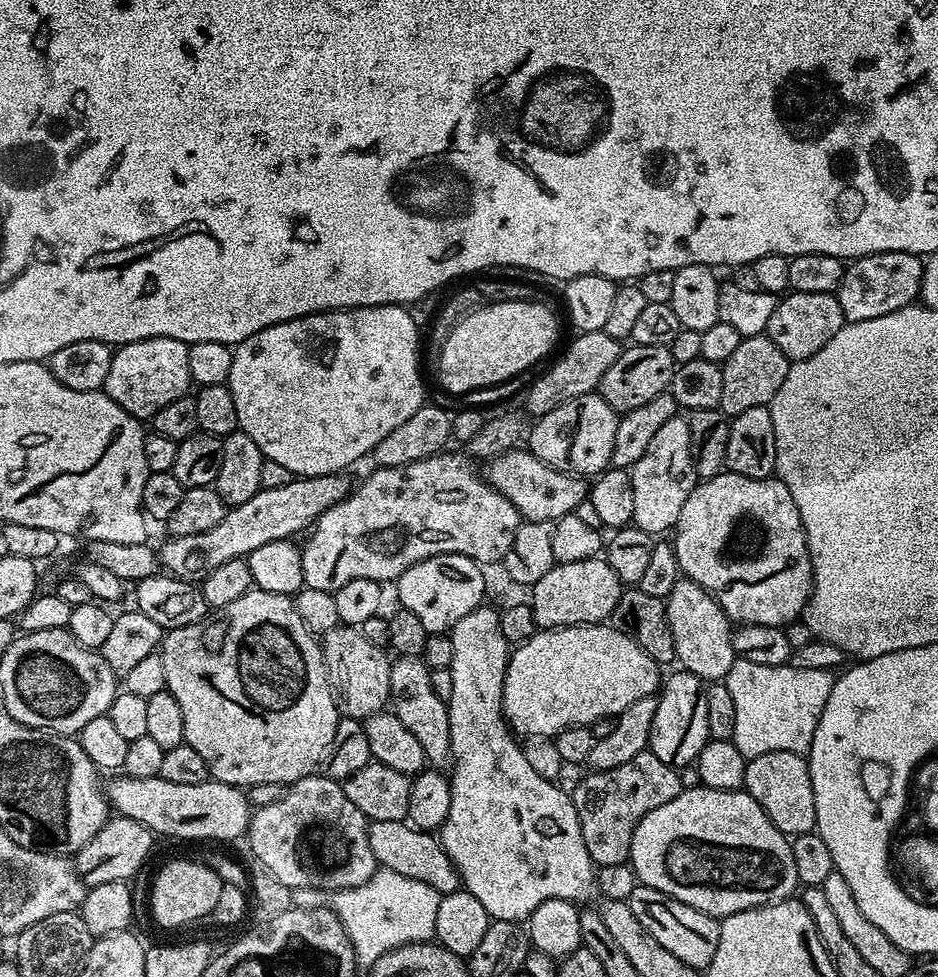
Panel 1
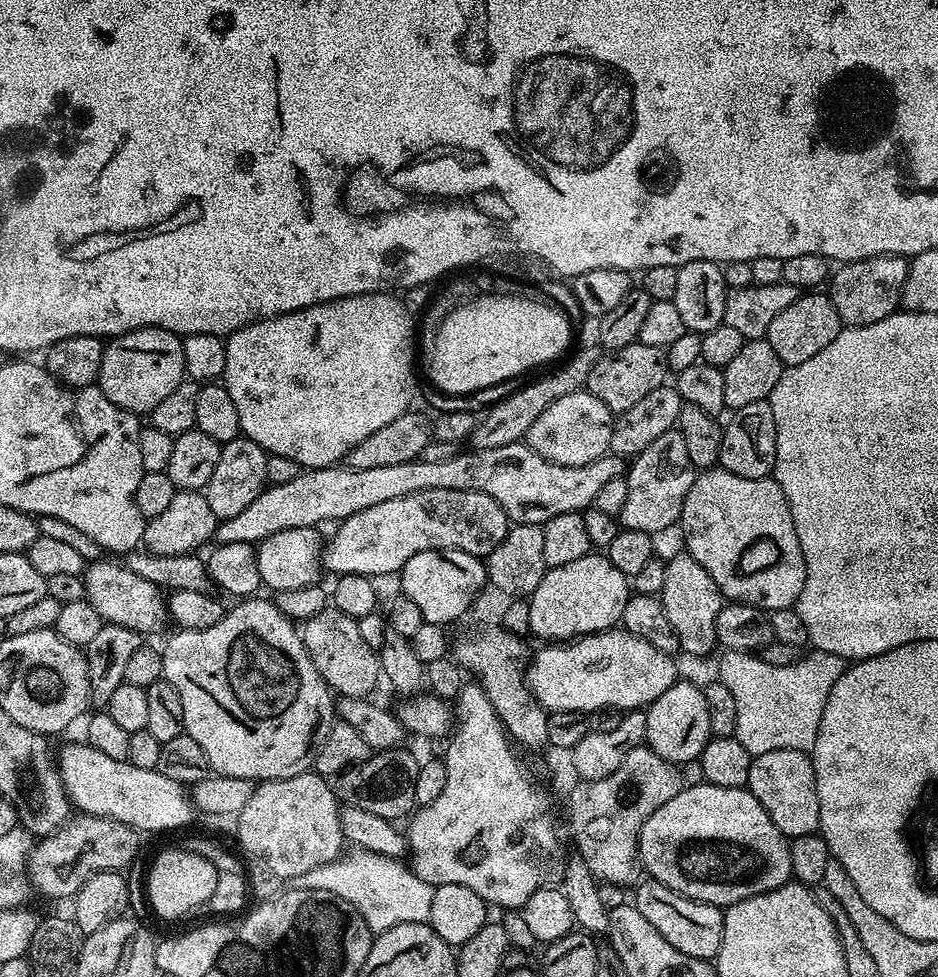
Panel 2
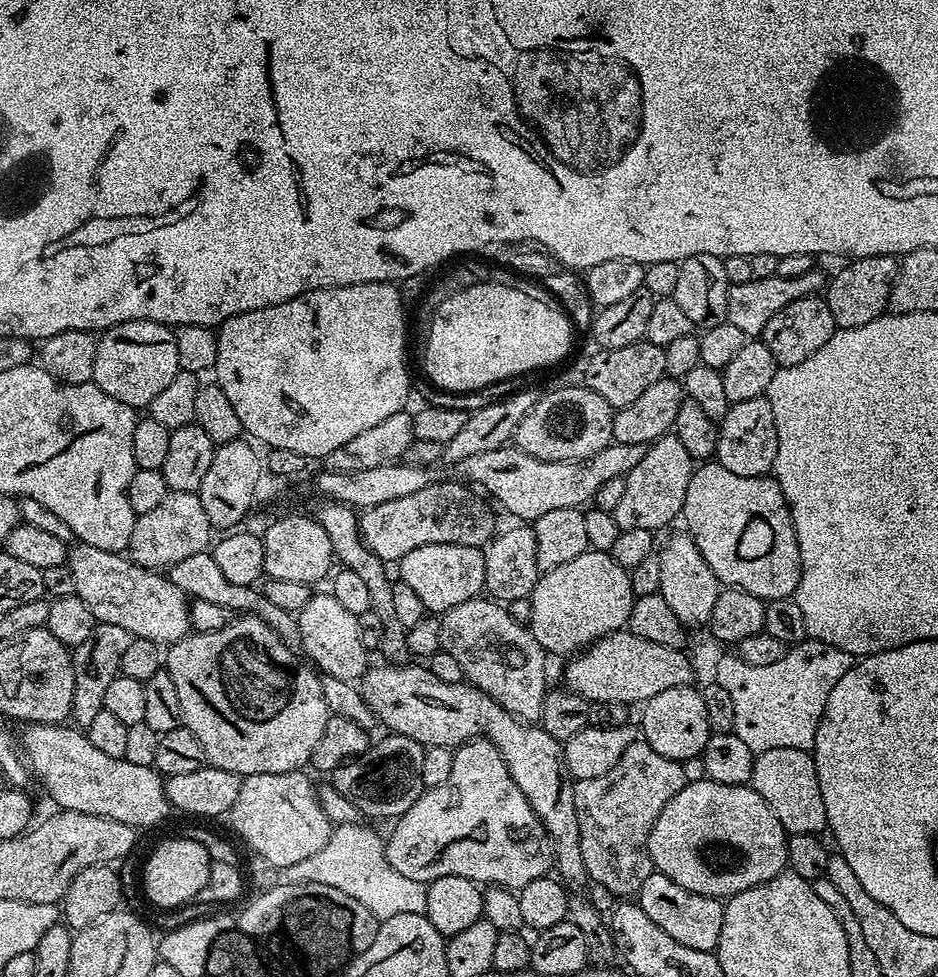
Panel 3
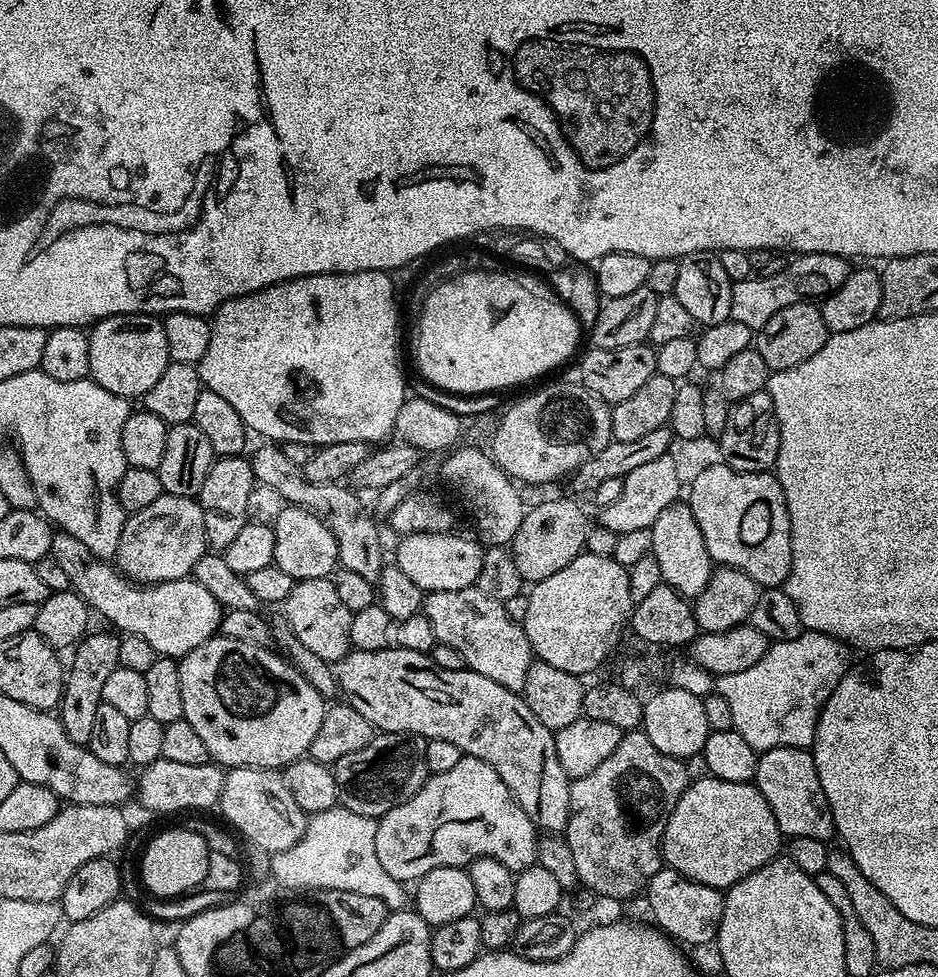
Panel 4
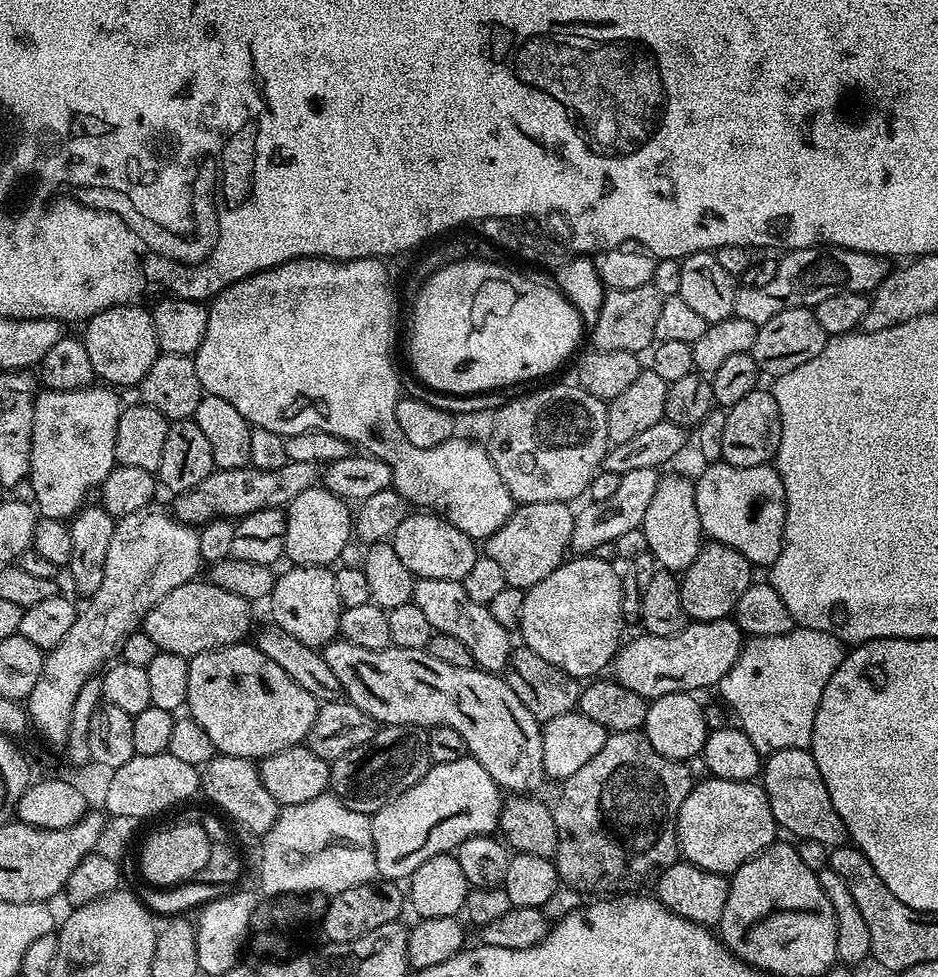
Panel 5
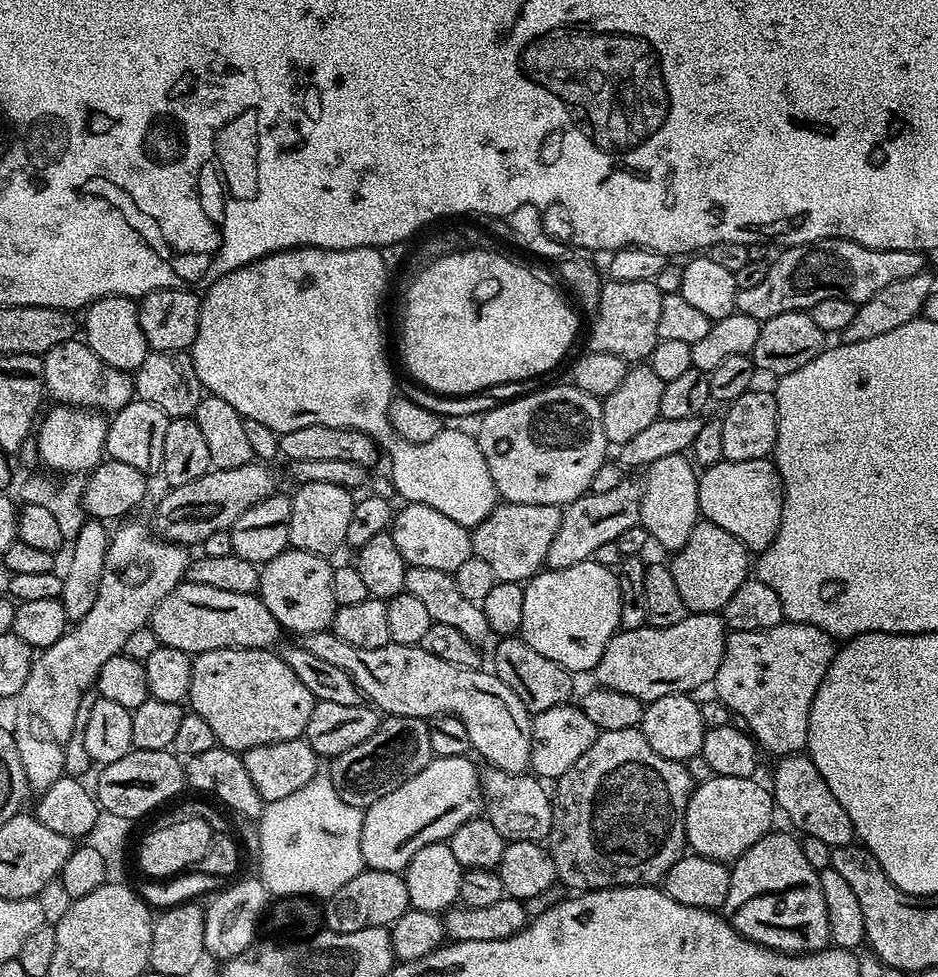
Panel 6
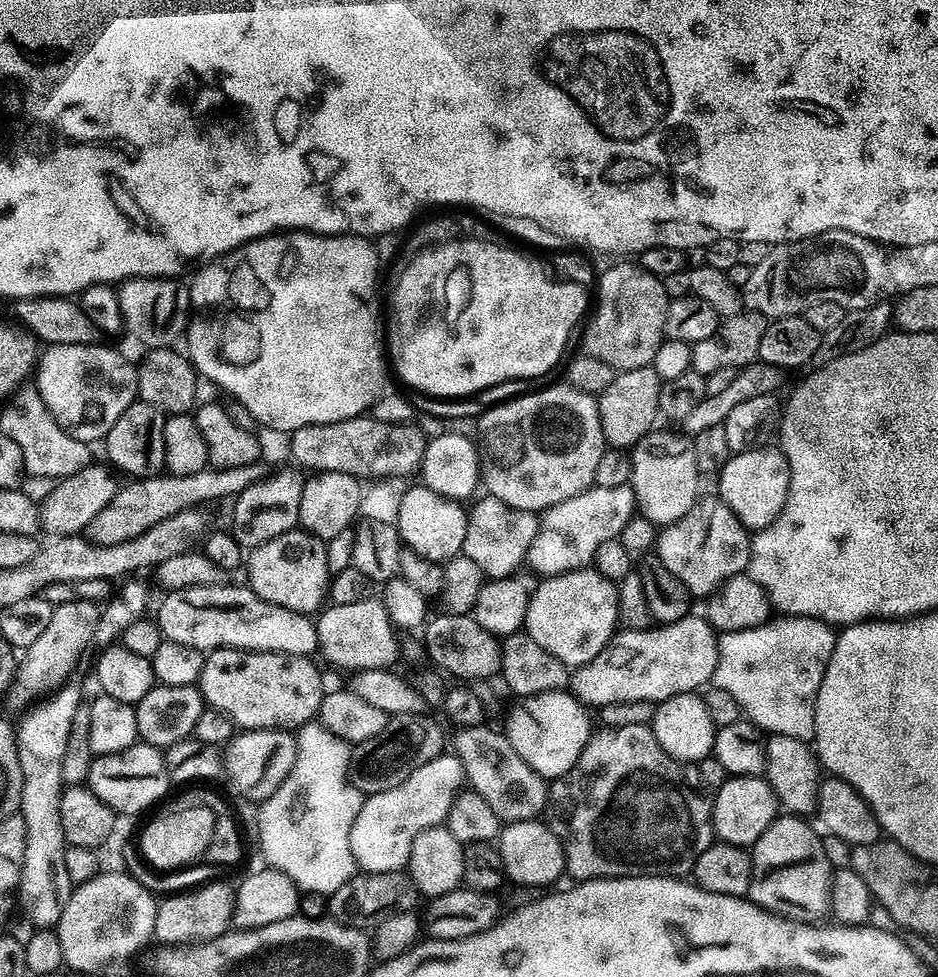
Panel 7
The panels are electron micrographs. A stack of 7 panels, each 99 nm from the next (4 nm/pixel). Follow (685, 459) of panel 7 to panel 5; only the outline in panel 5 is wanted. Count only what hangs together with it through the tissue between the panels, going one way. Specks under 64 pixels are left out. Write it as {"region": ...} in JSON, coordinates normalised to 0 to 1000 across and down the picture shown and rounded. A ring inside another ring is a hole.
{"region":[[[709,486],[701,502],[697,504],[697,511],[693,514],[692,521],[689,522],[684,539],[689,547],[691,564],[707,584],[725,588],[733,582],[744,571],[748,560],[741,494],[729,487]]]}

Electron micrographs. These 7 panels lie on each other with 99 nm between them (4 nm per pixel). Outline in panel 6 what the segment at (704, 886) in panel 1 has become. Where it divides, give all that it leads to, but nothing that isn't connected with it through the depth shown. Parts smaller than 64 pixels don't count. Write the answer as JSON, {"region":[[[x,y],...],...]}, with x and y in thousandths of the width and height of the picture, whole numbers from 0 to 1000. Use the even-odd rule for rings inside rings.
{"region":[[[759,794],[755,799],[741,803],[731,825],[732,867],[741,875],[758,880],[783,882],[820,852],[824,851],[823,831],[825,820],[822,810],[809,802],[806,796],[778,796]]]}

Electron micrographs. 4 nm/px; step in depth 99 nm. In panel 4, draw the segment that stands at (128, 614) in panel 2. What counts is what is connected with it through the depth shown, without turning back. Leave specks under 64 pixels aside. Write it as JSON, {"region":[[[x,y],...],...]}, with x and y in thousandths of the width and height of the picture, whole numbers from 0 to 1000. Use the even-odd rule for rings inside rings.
{"region":[[[61,544],[57,548],[53,567],[58,575],[66,579],[70,592],[75,592],[76,605],[84,608],[101,629],[103,626],[112,631],[120,644],[129,643],[124,644],[129,648],[160,657],[167,671],[197,671],[235,646],[235,617],[210,594],[197,592],[157,600],[147,598],[136,593],[123,576],[96,567],[92,558],[74,545]]]}

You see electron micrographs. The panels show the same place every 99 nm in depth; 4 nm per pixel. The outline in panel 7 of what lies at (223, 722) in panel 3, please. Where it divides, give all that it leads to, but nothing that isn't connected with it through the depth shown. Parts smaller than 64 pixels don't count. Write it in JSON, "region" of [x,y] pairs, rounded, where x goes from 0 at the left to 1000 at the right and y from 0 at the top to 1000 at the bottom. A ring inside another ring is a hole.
{"region":[[[230,663],[217,672],[211,697],[219,722],[243,734],[253,746],[270,749],[285,745],[316,747],[340,730],[345,713],[342,687],[326,671],[300,667],[263,667]]]}

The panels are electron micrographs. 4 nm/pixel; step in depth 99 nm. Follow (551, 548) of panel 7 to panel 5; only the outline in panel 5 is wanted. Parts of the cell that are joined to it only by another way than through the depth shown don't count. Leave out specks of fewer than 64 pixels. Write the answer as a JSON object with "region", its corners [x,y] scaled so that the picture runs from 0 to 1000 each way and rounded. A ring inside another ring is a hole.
{"region":[[[698,479],[693,481],[672,481],[661,488],[659,502],[646,514],[631,512],[623,521],[614,524],[612,547],[610,548],[610,561],[618,567],[631,567],[638,559],[651,557],[663,547],[683,539],[689,530],[689,522],[697,511],[697,504],[701,502],[706,487]]]}

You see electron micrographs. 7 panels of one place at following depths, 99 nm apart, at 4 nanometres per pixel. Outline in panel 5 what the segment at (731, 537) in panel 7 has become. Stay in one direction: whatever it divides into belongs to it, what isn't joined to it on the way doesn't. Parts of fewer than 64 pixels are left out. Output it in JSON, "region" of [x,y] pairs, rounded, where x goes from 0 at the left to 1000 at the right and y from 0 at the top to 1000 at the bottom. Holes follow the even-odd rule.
{"region":[[[752,556],[744,571],[724,591],[730,632],[738,637],[777,634],[784,627],[791,608],[795,608],[797,601],[804,597],[802,585],[803,578],[791,567],[787,567],[787,563],[773,557]]]}

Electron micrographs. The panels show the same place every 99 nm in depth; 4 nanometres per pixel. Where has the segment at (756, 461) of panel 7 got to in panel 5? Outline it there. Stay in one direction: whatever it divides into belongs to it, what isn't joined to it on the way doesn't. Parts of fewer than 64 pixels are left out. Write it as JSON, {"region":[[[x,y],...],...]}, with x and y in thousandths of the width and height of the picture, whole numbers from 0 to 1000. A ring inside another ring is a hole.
{"region":[[[759,473],[754,476],[755,480],[747,485],[746,488],[741,488],[740,494],[742,497],[742,517],[744,518],[744,530],[746,531],[746,544],[756,554],[773,557],[783,563],[787,563],[787,567],[791,567],[803,579],[821,579],[829,571],[829,567],[836,562],[836,527],[838,526],[838,518],[836,517],[836,494],[832,486],[827,484],[826,478],[819,475],[809,475],[808,477],[778,477],[771,473]]]}

